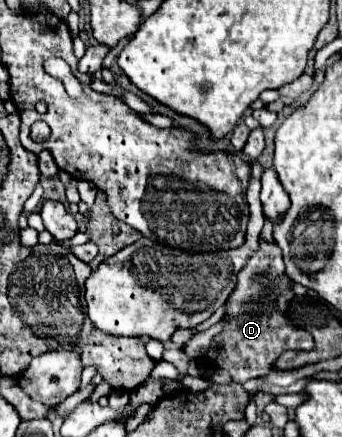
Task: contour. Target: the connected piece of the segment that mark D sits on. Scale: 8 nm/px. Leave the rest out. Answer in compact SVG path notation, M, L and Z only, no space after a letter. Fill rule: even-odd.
M259 237L259 249L247 261L237 275L237 285L225 303L225 327L211 341L207 361L231 373L233 381L245 383L259 375L267 375L277 357L289 349L309 351L313 349L313 337L307 331L297 331L289 323L289 303L295 297L291 289L293 281L285 275L281 249L273 241Z

